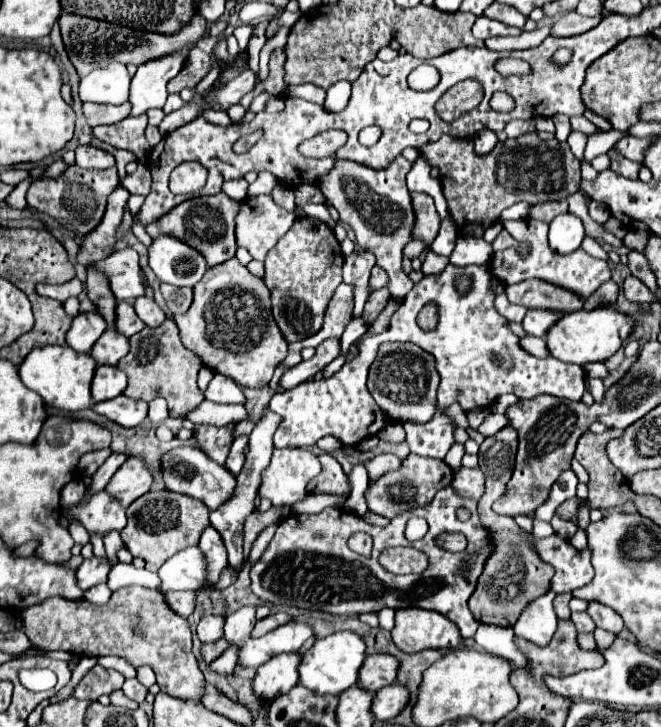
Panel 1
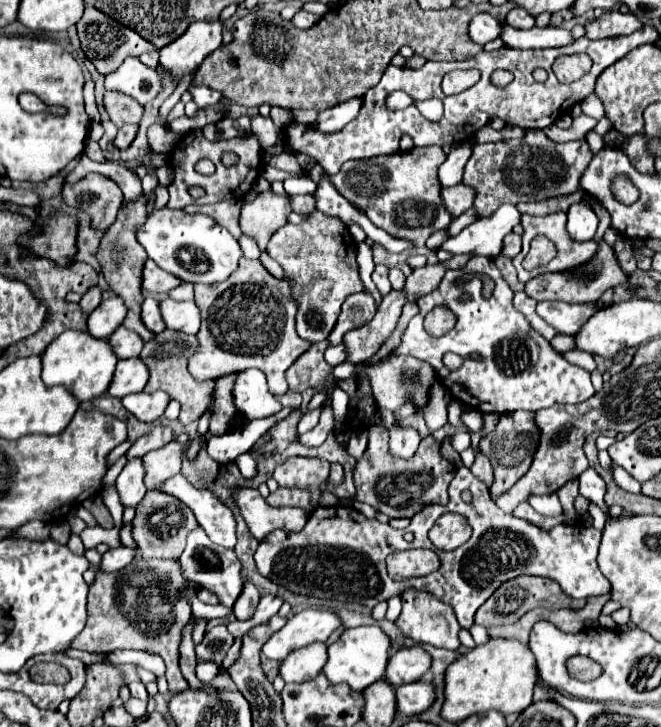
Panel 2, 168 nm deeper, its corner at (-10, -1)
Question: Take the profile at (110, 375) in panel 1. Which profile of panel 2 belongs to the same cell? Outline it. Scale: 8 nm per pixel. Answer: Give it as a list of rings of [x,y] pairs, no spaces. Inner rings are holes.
[[[142,358],[120,360],[108,392],[114,398],[124,398],[126,394],[132,394],[132,392],[142,392],[148,382],[148,376],[150,374],[148,374],[148,368],[142,362]]]

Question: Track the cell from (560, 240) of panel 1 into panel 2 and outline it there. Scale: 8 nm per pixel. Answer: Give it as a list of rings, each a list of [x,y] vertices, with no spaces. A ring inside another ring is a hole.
[[[580,200],[568,208],[568,232],[574,240],[594,238],[596,228],[598,228],[598,216],[590,208],[590,204]]]

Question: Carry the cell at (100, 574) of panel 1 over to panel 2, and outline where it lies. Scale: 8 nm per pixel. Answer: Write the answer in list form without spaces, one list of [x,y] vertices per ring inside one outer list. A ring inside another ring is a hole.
[[[118,546],[118,548],[110,548],[104,556],[102,556],[102,570],[104,572],[116,572],[116,570],[122,570],[122,568],[126,568],[132,560],[134,560],[134,556],[136,556],[136,548],[122,548],[122,546]]]

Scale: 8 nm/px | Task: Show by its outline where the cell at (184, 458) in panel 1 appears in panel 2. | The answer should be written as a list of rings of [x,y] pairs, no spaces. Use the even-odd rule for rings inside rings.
[[[238,488],[236,490],[236,502],[238,508],[256,540],[264,540],[266,534],[272,530],[286,530],[286,532],[298,532],[306,526],[308,512],[296,506],[270,506],[258,490],[252,488]]]

